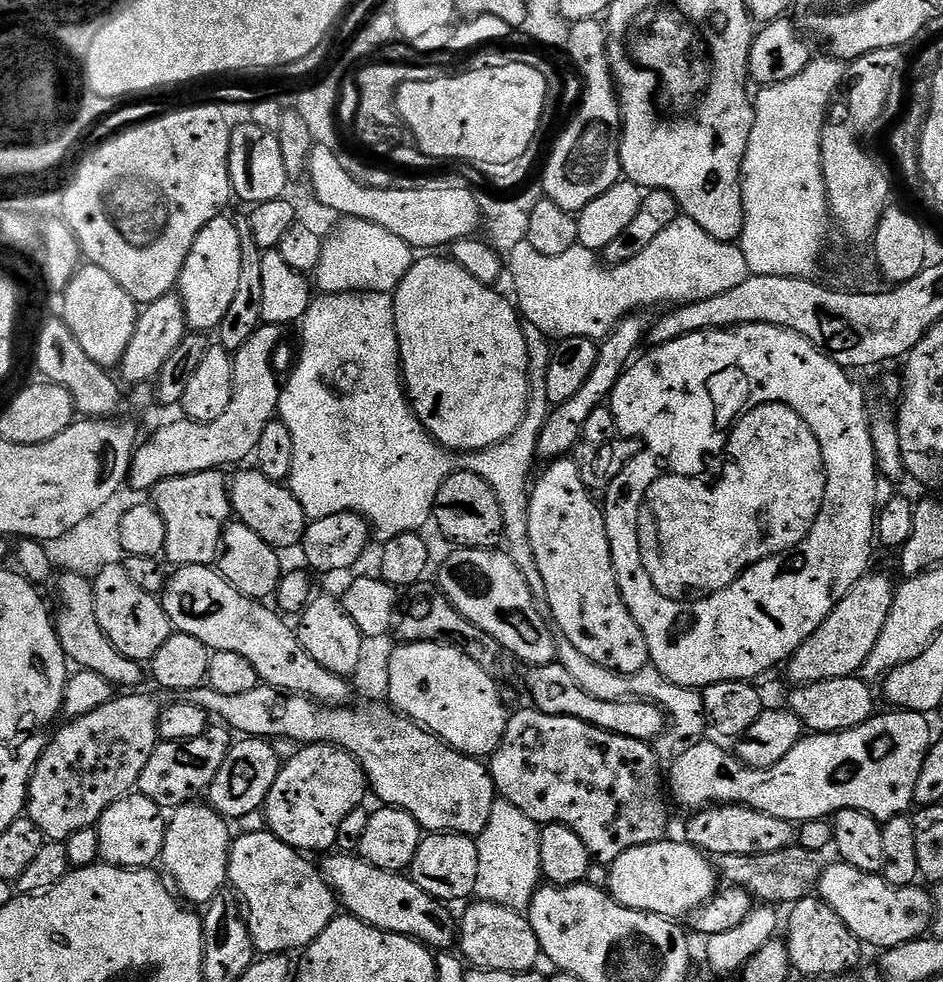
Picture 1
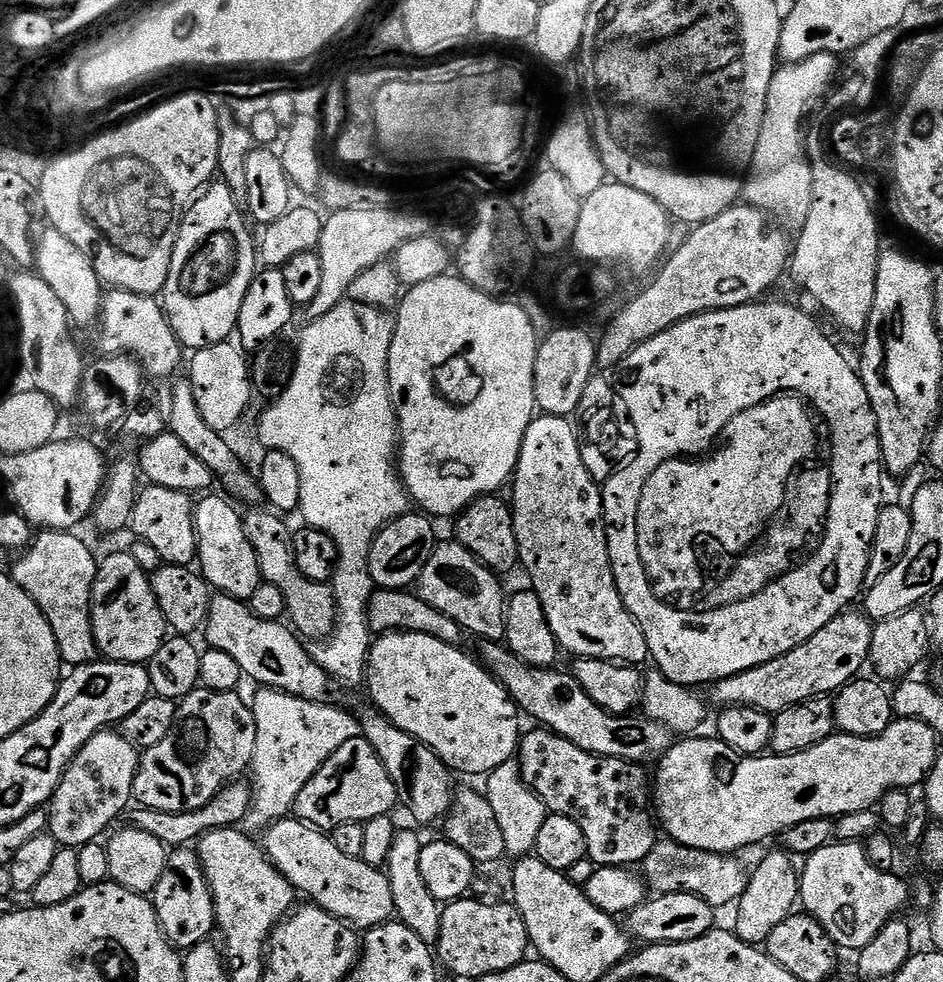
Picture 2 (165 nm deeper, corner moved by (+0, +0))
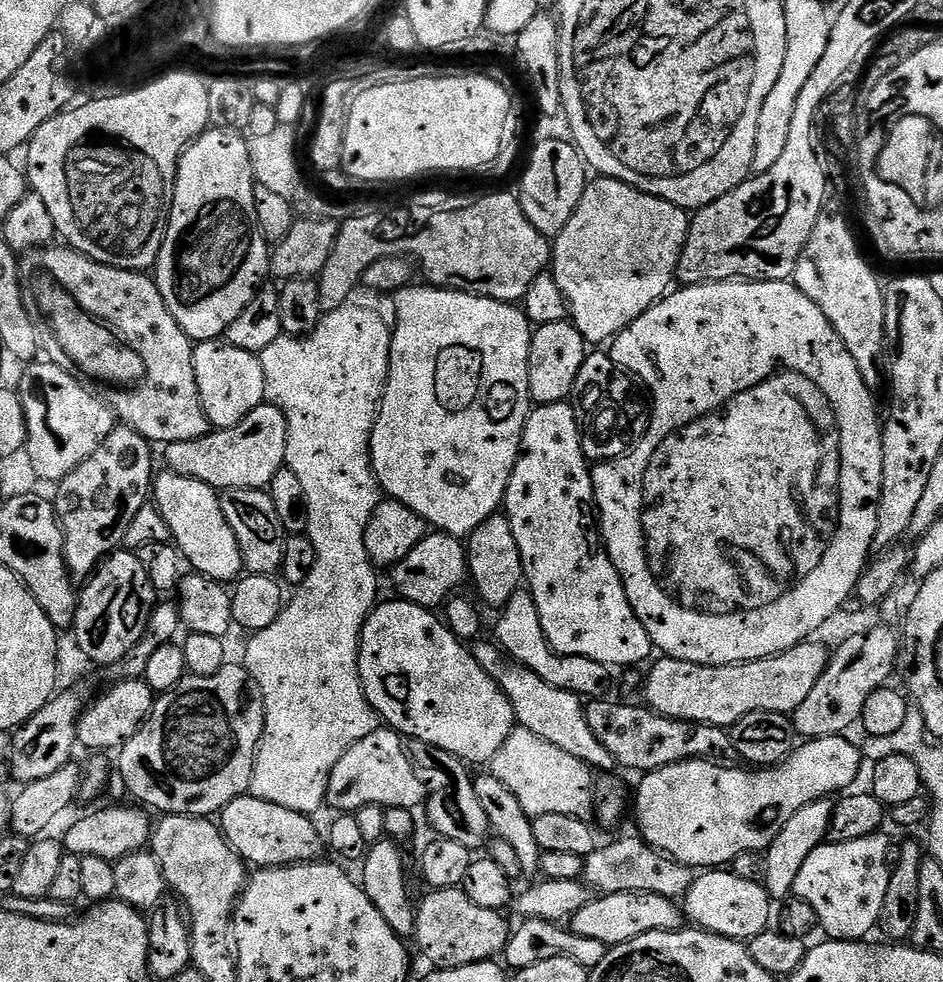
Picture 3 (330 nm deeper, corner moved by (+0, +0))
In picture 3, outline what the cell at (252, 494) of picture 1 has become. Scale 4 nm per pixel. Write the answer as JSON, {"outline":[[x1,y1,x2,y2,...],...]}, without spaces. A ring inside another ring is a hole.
{"outline":[[45,246,23,253,20,265,20,293,24,299,24,305,28,311,28,316,32,319,32,324,36,328,38,344,41,349,49,352,49,357,57,361,64,362,69,356,74,363,80,367,81,377,89,376,92,380,97,380,100,384,105,384,108,388,113,388,111,403,114,405,115,415,121,425,133,428,138,434,142,434,149,442,156,446,167,446,174,442,190,442,194,438,202,438,210,430,210,425,206,414,202,410,202,402,198,394,198,382,194,378,194,358,192,350,194,342,178,326,174,314,166,306,162,294,158,290,155,279,151,275,142,272,131,272,121,268,111,268,105,264,99,264,91,260,89,256,83,256,74,248,67,246]]}

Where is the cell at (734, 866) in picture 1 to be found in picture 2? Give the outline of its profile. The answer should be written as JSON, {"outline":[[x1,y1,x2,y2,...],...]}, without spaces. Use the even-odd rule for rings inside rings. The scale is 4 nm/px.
{"outline":[[671,838,657,839,654,850,646,854,642,865,642,879,653,893,685,892,702,898,713,910,735,905,746,890,749,869,744,869,741,857,726,852,694,850]]}

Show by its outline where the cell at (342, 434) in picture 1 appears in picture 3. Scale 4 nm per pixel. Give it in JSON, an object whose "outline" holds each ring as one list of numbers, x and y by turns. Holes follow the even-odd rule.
{"outline":[[349,302,343,304,338,310,323,313,318,326,308,336,297,338,281,334,277,340,270,342,270,346,266,346,266,350,262,350,258,354,264,375,264,395,267,403,278,406,286,418,288,445,284,463,287,468,294,470,294,474,298,474,298,479,302,481,302,486,306,489,306,506,310,514,306,535,310,538,310,542,314,542,314,570,310,570,310,578,306,578,306,582,295,585,293,592,296,593,293,596,291,593,287,597,280,617,274,622,270,622,270,626,266,626,266,630,251,633,247,637,248,645,244,648,242,663,254,678,254,682,258,682,264,699,264,733,260,739,260,749,256,752,256,765,252,775,250,794,254,798,262,798,262,802,274,802,274,806,286,806,286,810,294,810,304,816,312,816,320,807,322,809,325,807,328,799,328,779,334,766,338,766,338,758,342,758,342,754,346,754,346,750,350,750,350,746,354,746,354,742,362,742,362,738,366,738,366,734,374,734,374,730,381,727,382,724,379,715,372,709,362,690,358,654,364,623,373,608,376,607,378,603,376,595,380,592,380,584,376,581,378,569,372,563,371,558,364,553,364,539,366,538,366,526,382,499,380,483,376,481,376,475,372,469,372,431,376,425,376,415,380,412,380,400,384,397,384,387,388,381,391,345,392,328,389,321,387,324,372,308,363,308,360,304]]}

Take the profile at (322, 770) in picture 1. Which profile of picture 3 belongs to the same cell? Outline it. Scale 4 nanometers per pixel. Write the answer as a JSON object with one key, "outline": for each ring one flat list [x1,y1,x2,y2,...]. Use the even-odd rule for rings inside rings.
{"outline":[[381,726,374,730,374,734,366,734,366,738,362,738,362,742,354,742,354,746,350,746,350,750,346,750,346,754,342,754,342,758,338,758,338,766,334,766,328,779,326,804,329,809,337,808,335,811,340,814,355,814,361,808,375,804,383,809,400,807,416,810,419,804,421,807,427,801,429,795,429,785,416,765,413,764,412,758,408,754,405,737,394,731,393,728]]}

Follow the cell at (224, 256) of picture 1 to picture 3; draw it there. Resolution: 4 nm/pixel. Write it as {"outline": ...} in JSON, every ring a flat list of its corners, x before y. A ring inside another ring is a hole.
{"outline":[[213,127,180,155,172,213,164,245,156,259,154,279,170,314,174,314,178,326,182,326,193,342,221,339,230,322,250,306,269,275,270,244,264,239,258,222,257,187,256,175,250,166,248,140,239,131]]}

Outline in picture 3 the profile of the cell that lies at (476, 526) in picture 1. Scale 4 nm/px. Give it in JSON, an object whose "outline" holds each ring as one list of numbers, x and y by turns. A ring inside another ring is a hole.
{"outline":[[497,514,486,518,478,530,474,530,466,537,466,551,468,554,468,576,470,584,476,587,480,595,481,605,489,604,496,610,503,610,510,598,525,583,524,567,522,566,522,554,518,550,518,541,514,538,514,530,510,530,508,517]]}

